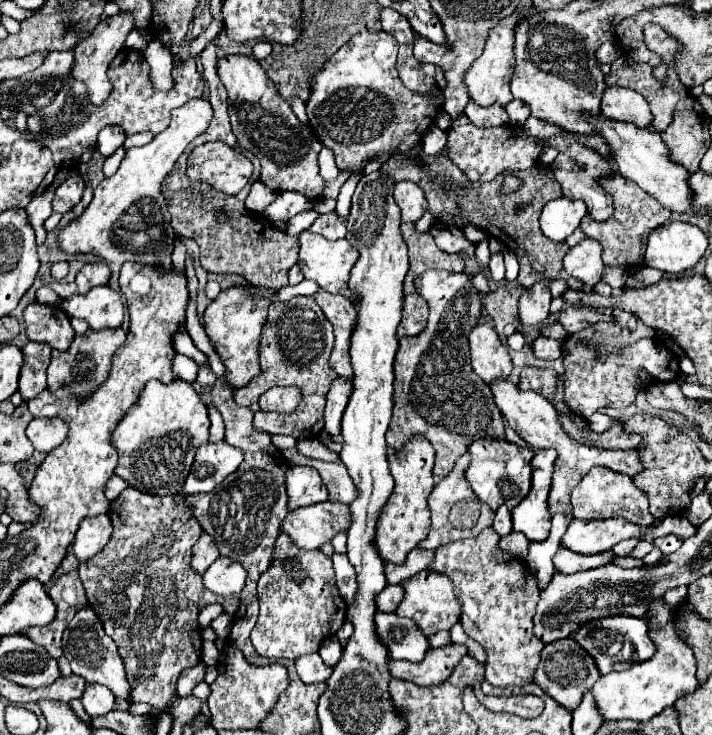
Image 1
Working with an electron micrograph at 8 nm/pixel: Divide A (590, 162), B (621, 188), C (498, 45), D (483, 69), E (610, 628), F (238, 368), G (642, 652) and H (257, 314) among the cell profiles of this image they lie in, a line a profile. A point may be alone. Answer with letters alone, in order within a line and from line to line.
A
B
C D
E G
F H

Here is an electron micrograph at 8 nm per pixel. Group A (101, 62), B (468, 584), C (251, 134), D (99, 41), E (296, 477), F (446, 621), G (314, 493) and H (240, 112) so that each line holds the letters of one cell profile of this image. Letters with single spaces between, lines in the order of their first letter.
A D
B
C H
E G
F

